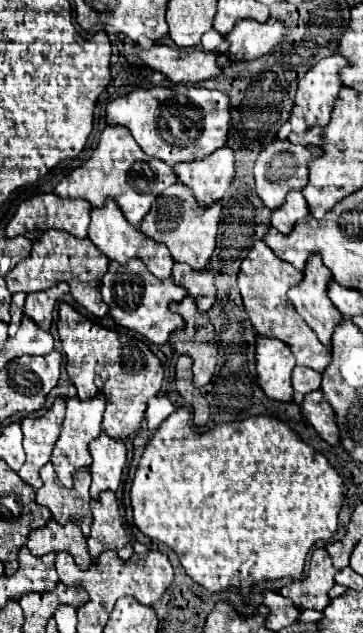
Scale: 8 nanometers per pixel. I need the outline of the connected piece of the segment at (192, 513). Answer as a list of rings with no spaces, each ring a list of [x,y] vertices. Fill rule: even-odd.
[[[178,408],[158,426],[154,436],[146,444],[144,454],[140,458],[140,464],[138,464],[138,470],[136,470],[134,480],[132,480],[130,498],[132,498],[132,508],[134,508],[134,522],[140,528],[140,532],[168,544],[178,554],[186,574],[194,582],[202,584],[208,592],[218,592],[218,590],[224,590],[228,586],[240,586],[242,592],[246,594],[250,590],[250,586],[258,580],[276,580],[276,578],[284,578],[284,576],[300,578],[302,576],[304,560],[306,560],[306,554],[310,552],[310,548],[320,540],[328,540],[338,528],[338,512],[340,512],[340,508],[344,504],[344,498],[346,498],[346,486],[344,486],[342,476],[328,462],[328,458],[322,452],[308,446],[288,426],[288,422],[284,422],[276,416],[250,416],[242,422],[216,424],[214,428],[210,428],[206,432],[196,432],[192,428],[190,410],[188,408]]]

